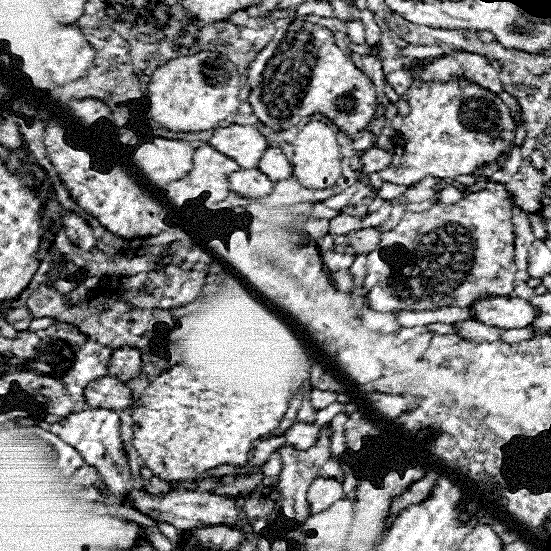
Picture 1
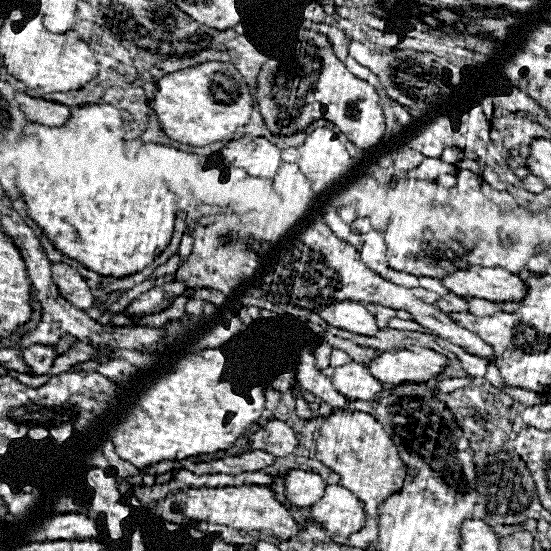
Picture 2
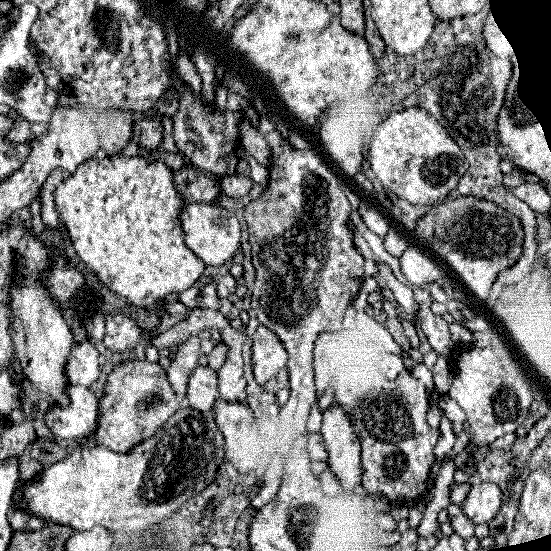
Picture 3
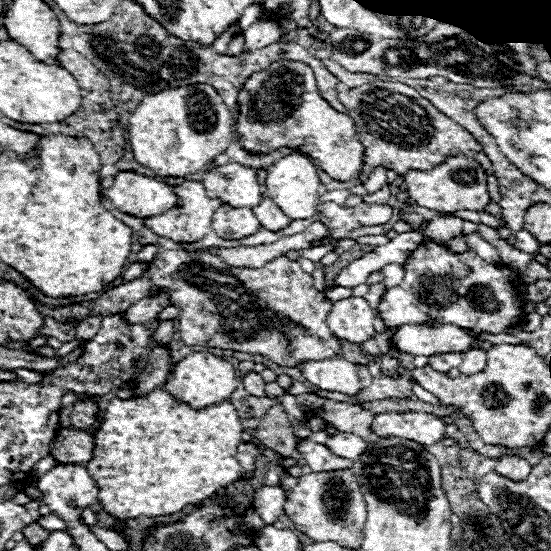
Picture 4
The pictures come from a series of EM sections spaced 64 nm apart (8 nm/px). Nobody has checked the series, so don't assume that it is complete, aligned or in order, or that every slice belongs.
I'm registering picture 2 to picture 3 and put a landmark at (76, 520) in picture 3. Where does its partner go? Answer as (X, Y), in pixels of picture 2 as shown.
(450, 542)

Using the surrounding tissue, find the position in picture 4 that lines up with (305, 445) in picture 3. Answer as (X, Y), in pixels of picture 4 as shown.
(432, 373)

